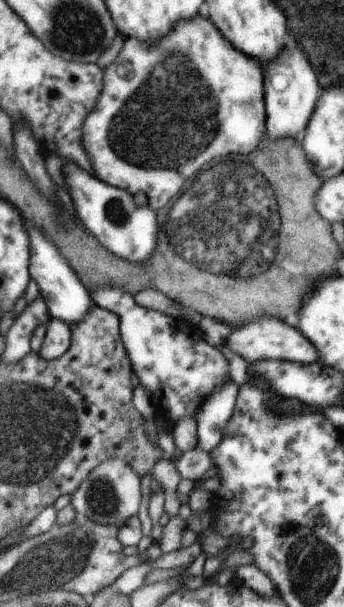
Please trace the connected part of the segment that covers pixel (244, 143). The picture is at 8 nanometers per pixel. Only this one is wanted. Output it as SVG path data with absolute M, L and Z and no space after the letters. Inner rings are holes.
M202 16L178 22L175 29L170 30L170 38L162 37L161 40L162 42L146 44L134 37L124 39L115 61L103 68L106 70L106 90L102 90L102 98L97 98L96 104L93 106L94 114L90 114L90 118L86 118L86 150L90 150L90 158L94 158L94 175L102 182L110 182L112 186L126 190L132 196L136 192L142 192L147 198L147 206L154 211L166 206L166 202L170 202L170 198L174 198L174 194L182 188L182 182L202 168L204 164L220 160L225 154L246 154L254 150L258 146L258 142L267 134L262 72L260 72L260 64L254 58L242 54L230 42L226 42L218 34L218 28Z

